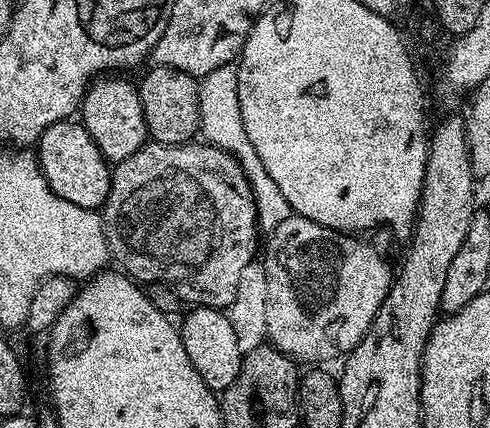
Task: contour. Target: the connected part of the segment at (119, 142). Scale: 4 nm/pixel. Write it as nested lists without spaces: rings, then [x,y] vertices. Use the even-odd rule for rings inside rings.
[[[108,78],[97,79],[85,92],[83,101],[78,109],[78,116],[84,125],[84,129],[90,134],[90,138],[94,138],[98,150],[102,150],[105,158],[109,162],[119,162],[130,158],[130,154],[134,154],[139,148],[144,147],[149,139],[148,127],[146,126],[146,118],[142,114],[142,98],[140,97],[139,87],[133,81],[131,84],[128,80],[104,79]]]

